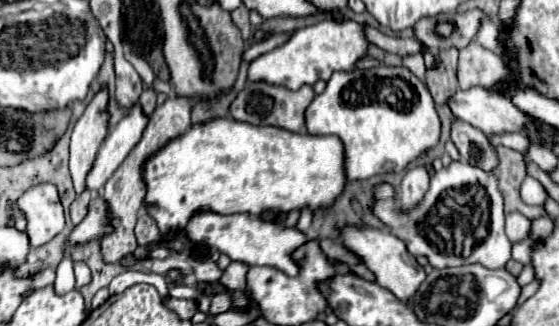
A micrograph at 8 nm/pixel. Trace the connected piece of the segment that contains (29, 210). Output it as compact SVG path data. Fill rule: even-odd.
M41 183L27 189L17 201L17 209L27 219L27 237L33 249L49 243L65 229L65 213L53 183Z

